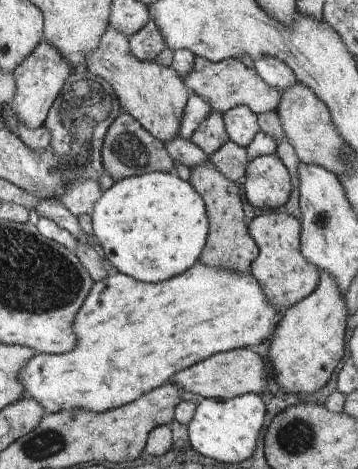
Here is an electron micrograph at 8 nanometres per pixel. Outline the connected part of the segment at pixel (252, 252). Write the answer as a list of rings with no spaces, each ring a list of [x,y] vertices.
[[[210,157],[202,165],[190,168],[189,182],[193,183],[193,186],[201,194],[209,221],[207,242],[204,251],[202,251],[200,262],[210,265],[210,267],[230,269],[230,271],[249,271],[252,262],[258,257],[259,247],[250,235],[237,183],[226,179],[226,176],[214,167]]]

